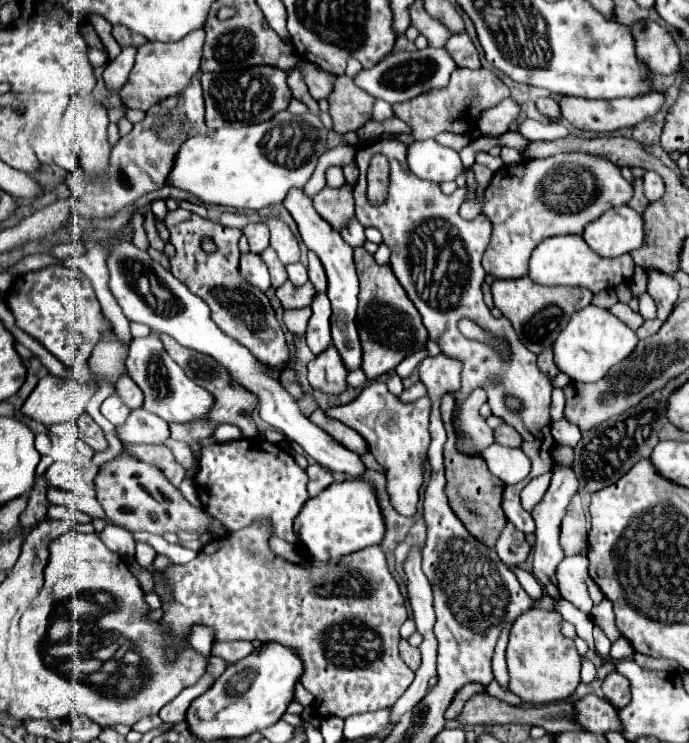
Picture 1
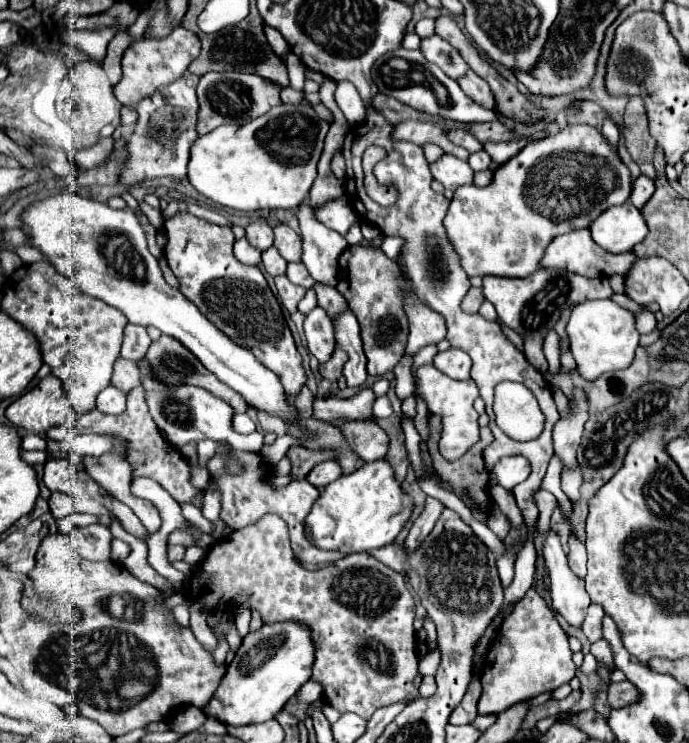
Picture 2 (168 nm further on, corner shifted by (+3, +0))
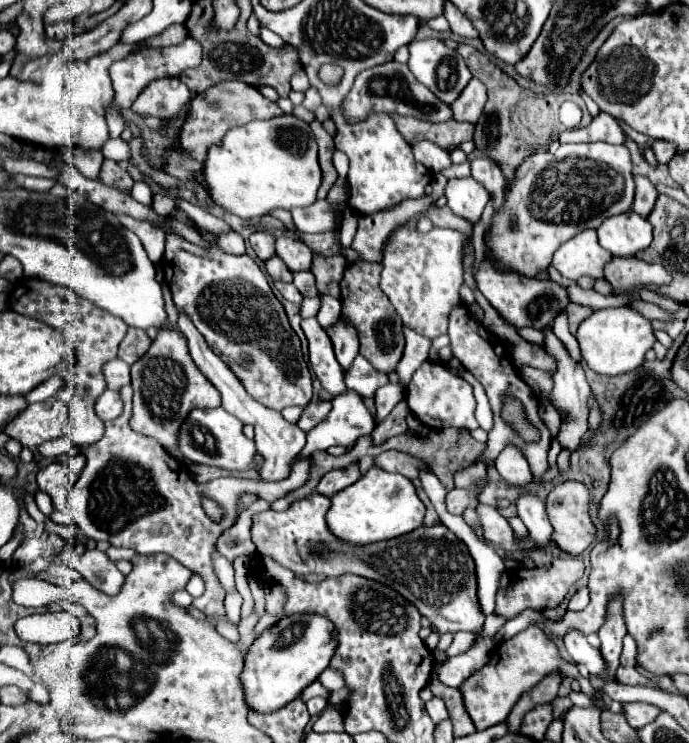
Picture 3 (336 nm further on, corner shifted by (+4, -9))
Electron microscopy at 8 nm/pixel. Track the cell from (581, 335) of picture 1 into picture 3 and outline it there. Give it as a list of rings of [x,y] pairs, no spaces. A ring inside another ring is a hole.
[[[607,307],[593,311],[577,331],[577,341],[581,347],[581,355],[587,365],[601,375],[621,375],[637,369],[645,361],[645,353],[653,347],[655,333],[649,319],[645,319],[639,311],[631,307]]]

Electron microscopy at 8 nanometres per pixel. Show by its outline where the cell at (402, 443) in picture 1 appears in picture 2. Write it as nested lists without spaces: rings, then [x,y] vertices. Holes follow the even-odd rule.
[[[362,388],[352,398],[316,398],[314,400],[314,418],[326,424],[336,420],[376,420],[372,416],[376,394],[372,388]]]

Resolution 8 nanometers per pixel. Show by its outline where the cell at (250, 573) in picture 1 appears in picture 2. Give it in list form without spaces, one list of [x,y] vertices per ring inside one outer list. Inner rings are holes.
[[[264,514],[258,522],[234,530],[230,538],[214,542],[206,558],[198,564],[196,574],[188,580],[190,600],[200,602],[208,612],[230,608],[234,604],[232,598],[236,598],[238,592],[248,592],[250,610],[258,610],[264,624],[298,622],[310,630],[316,648],[312,680],[322,684],[322,700],[336,708],[340,714],[354,712],[368,720],[382,706],[416,698],[416,690],[412,686],[412,680],[418,674],[416,640],[412,628],[414,598],[408,592],[404,578],[390,570],[390,566],[378,562],[372,554],[350,554],[326,568],[306,570],[294,560],[286,522],[274,514]]]

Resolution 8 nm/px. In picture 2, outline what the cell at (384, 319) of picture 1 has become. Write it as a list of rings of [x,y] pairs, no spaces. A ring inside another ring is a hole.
[[[348,246],[342,254],[340,270],[342,276],[336,288],[344,294],[360,322],[364,354],[368,358],[368,374],[384,376],[392,372],[404,356],[408,338],[408,318],[402,310],[402,298],[398,298],[398,266],[378,248]]]

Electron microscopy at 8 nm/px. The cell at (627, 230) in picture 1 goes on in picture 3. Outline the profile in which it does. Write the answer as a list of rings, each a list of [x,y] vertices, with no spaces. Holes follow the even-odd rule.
[[[635,211],[613,215],[597,229],[601,247],[615,257],[631,257],[635,255],[631,251],[643,251],[651,243],[651,233],[651,223]]]

